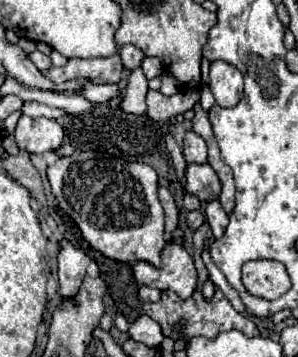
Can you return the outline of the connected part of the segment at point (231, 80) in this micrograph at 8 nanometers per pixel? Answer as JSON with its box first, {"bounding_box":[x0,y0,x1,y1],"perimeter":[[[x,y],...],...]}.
{"bounding_box":[208,62,244,108],"perimeter":[[[212,62],[210,66],[210,82],[208,82],[216,104],[222,108],[232,108],[240,102],[244,94],[244,80],[242,72],[226,62]]]}

